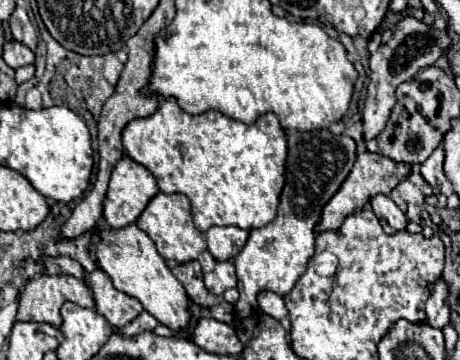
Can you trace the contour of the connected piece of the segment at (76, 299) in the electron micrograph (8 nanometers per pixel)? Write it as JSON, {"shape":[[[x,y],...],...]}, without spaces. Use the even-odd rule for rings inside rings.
{"shape":[[[58,274],[58,276],[40,276],[40,278],[32,278],[26,282],[20,300],[18,300],[18,314],[16,320],[20,322],[48,322],[52,326],[60,326],[62,318],[60,318],[60,306],[64,302],[74,302],[78,306],[84,308],[94,308],[94,300],[92,300],[92,292],[88,288],[88,284],[84,280],[78,280],[74,276],[68,274]]]}

